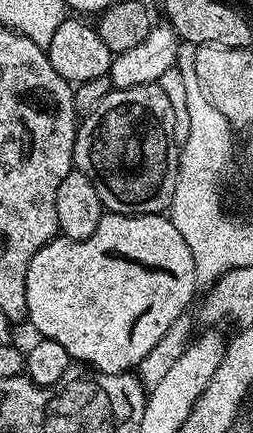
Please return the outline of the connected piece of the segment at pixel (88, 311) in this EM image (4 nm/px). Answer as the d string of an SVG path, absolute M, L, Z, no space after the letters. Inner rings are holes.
M106 212L99 219L99 227L95 227L95 235L82 241L60 235L48 241L39 251L35 251L35 259L31 259L31 267L27 267L27 321L38 329L40 336L46 341L54 341L63 346L70 359L77 363L98 369L101 373L128 373L136 370L141 360L163 339L167 327L175 323L186 312L185 308L193 301L193 292L198 292L199 286L195 275L195 259L191 259L191 247L175 231L175 223L168 217L159 213L110 213Z

